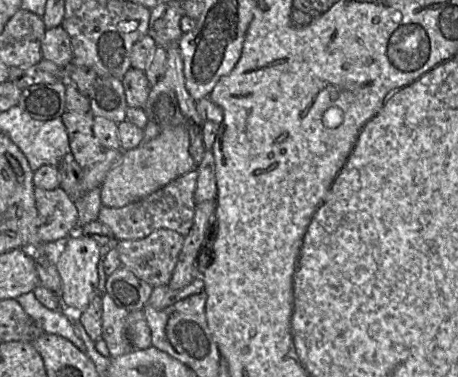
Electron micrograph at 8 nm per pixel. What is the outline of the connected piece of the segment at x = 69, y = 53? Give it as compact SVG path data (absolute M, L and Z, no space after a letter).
M61 26L46 29L45 35L41 42L41 53L43 60L50 61L59 67L67 69L67 80L68 80L68 68L73 63L73 50L71 40L68 33Z

